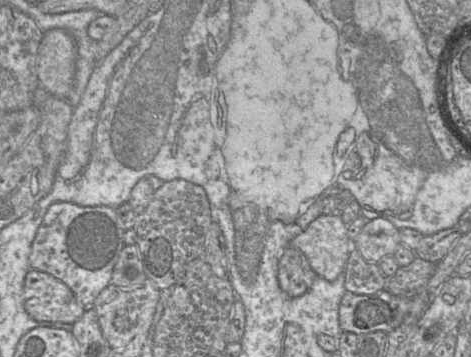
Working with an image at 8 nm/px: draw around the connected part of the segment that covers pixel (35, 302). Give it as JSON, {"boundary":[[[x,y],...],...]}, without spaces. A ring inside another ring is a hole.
{"boundary":[[[29,269],[24,282],[24,308],[29,316],[39,322],[74,324],[88,307],[84,307],[62,281],[46,272]]]}

